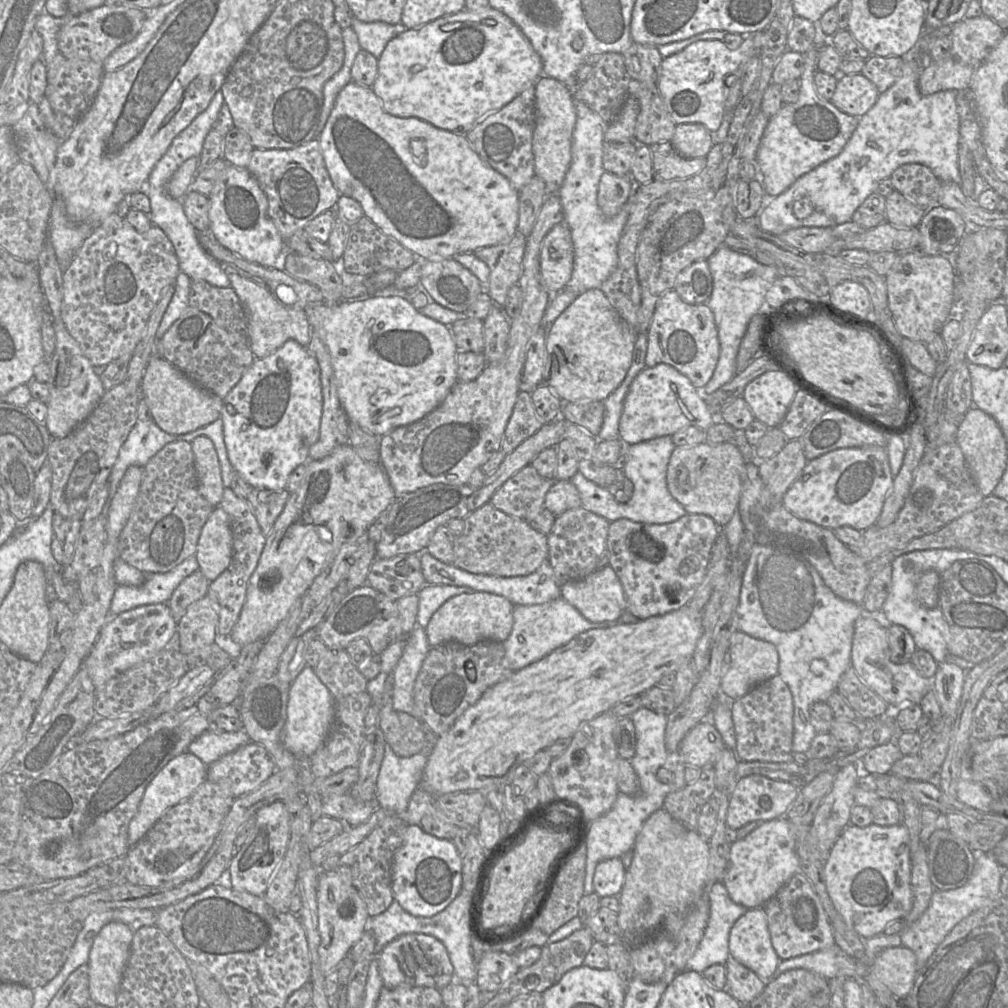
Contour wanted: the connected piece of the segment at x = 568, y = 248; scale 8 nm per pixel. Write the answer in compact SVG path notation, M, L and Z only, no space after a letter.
M565 223L555 225L545 236L540 249L540 272L549 293L562 291L573 270L573 243Z

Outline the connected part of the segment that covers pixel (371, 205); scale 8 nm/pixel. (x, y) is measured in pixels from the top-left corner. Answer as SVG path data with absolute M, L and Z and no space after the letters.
M351 81L341 89L318 141L325 167L339 193L355 199L361 205L365 217L369 218L384 234L411 251L418 259L444 260L461 253L474 253L481 247L506 243L518 232L519 192L505 176L493 169L475 152L465 135L437 128L416 117L401 118L387 113L370 87Z

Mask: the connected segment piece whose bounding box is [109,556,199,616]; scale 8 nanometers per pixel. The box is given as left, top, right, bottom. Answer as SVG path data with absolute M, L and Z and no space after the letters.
M190 556L173 569L146 574L146 581L140 586L118 585L113 595L109 615L150 604L167 604L178 585L199 569L195 556Z

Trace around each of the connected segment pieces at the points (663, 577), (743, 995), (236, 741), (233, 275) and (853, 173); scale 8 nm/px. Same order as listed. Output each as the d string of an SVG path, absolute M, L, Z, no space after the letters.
M686 514L667 524L646 524L628 519L611 522L609 565L625 592L626 611L638 620L645 620L687 605L704 580L720 530L712 518L701 514Z
M730 957L726 963L727 992L740 1003L749 1003L758 997L766 986L758 975Z
M243 730L235 732L206 731L194 739L187 752L197 756L206 766L209 766L222 756L252 742Z
M229 271L229 279L245 309L249 346L256 359L272 354L289 339L308 346L312 330L304 310L284 307L265 286L236 272Z
M926 31L922 34L921 40L913 52L909 55L905 55L903 69L900 78L884 93L881 93L878 97L875 105L863 116L859 118L857 128L850 137L848 143L843 148L843 150L832 159L820 164L813 170L808 173L800 176L788 189L779 194L778 196L773 197L772 201L768 205L764 205L761 211L756 214L753 218L745 219L750 222L754 222L759 227L768 233L774 235L781 235L787 230L798 228L802 226L807 227L834 227L836 225L845 223L852 220L852 216L857 208L864 202L864 200L873 192L877 190L878 185L881 181L886 178L891 177L892 173L901 165L909 163L920 163L929 167L932 172L942 181L942 182L954 182L961 185L961 175L959 170L959 142L960 142L960 124L959 124L959 115L957 112L956 105L956 91L945 90L940 91L931 95L922 95L918 89L918 81L922 69L925 67L925 53L927 58L929 58L929 47L930 47L930 34Z

